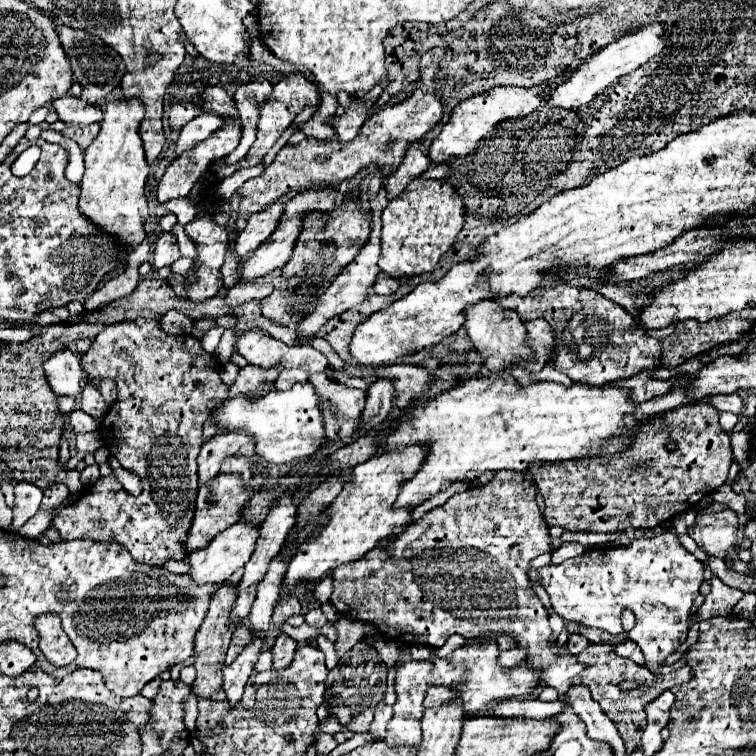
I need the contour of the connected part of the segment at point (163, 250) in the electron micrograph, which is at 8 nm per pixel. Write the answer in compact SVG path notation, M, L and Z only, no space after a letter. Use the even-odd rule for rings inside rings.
M162 232L156 242L156 250L154 250L154 266L164 268L164 266L170 266L172 262L176 262L178 258L180 258L180 252L176 246L176 236Z

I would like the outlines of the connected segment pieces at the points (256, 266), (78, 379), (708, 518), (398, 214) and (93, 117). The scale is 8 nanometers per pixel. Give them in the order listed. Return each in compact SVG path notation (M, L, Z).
M324 188L324 190L308 190L308 192L302 192L302 194L296 194L292 200L288 200L284 204L284 216L280 218L280 224L276 226L276 232L272 232L272 236L260 244L260 248L256 248L256 252L252 252L252 256L248 260L244 260L238 268L238 274L240 274L240 280L256 280L256 278L262 278L266 276L268 272L276 270L276 268L282 268L286 264L286 260L290 258L292 254L292 248L294 248L294 242L298 238L298 232L302 230L302 216L310 210L322 210L322 212L330 212L334 208L334 202L336 202L336 192L330 190L330 188Z
M72 350L56 352L44 362L44 370L50 382L50 388L58 396L72 396L72 398L80 396L82 380L86 374L80 366L80 358L76 352Z
M724 508L716 514L698 516L690 528L694 542L710 556L720 556L736 544L738 534L738 514Z
M422 176L414 178L398 198L388 202L382 212L382 256L378 260L380 270L392 278L408 278L434 270L442 254L452 248L458 232L462 230L464 216L466 210L462 198L446 180L424 180Z
M64 94L62 98L56 98L52 102L56 114L64 122L74 122L74 124L92 124L92 122L102 122L102 110L84 102L78 96Z

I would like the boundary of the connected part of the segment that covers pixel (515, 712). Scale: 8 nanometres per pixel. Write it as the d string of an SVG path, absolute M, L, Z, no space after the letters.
M524 698L524 700L500 700L494 704L494 716L498 718L536 718L546 720L554 714L562 712L560 702L540 702L538 698Z

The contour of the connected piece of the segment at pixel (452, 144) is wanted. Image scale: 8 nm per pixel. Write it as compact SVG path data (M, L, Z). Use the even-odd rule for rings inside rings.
M564 68L556 78L550 78L546 82L540 82L536 86L530 88L520 88L520 86L494 86L488 92L476 94L472 98L462 100L454 110L450 120L442 126L442 132L438 134L438 138L432 142L428 156L432 162L440 164L440 162L452 162L458 156L466 156L470 154L476 144L488 136L488 132L502 120L510 120L510 118L518 118L518 116L526 116L530 112L534 112L538 106L544 104L544 92L552 92L552 88L556 84L562 84L568 76L572 74L570 68Z

